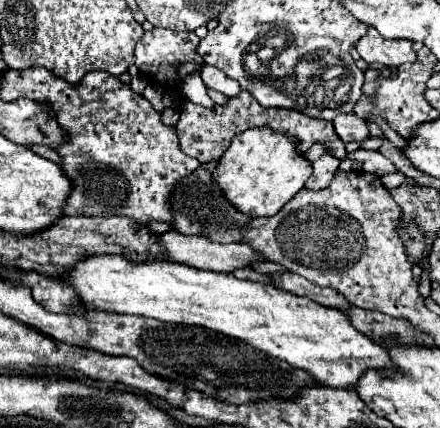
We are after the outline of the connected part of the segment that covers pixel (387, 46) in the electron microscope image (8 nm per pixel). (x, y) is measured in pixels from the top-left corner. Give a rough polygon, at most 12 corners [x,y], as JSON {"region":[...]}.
{"region":[[374,27],[356,49],[368,65],[416,59],[412,41],[382,39]]}

